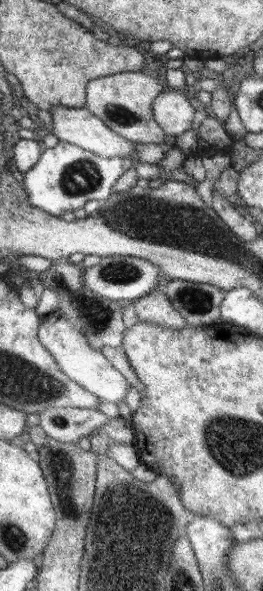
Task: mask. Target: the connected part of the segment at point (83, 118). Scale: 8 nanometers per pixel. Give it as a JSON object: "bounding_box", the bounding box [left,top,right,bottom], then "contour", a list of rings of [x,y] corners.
{"bounding_box":[48,105,136,161],"contour":[[[54,105],[48,113],[51,120],[48,132],[51,132],[60,142],[73,143],[74,146],[79,146],[91,153],[101,155],[102,158],[130,157],[136,161],[132,145],[134,142],[122,138],[121,135],[114,134],[114,131],[110,130],[101,119],[96,115],[90,114],[90,111],[85,106],[75,109]]]}

